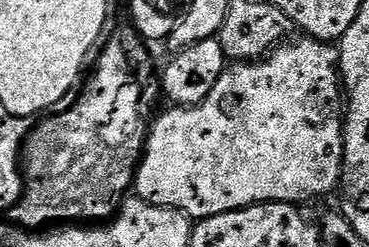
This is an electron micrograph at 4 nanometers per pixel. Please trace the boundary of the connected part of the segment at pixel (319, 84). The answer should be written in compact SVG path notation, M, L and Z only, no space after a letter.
M305 36L299 39L299 42L291 41L289 44L279 46L261 60L227 65L220 80L216 80L216 88L208 92L208 96L199 106L170 108L167 114L160 115L158 119L155 117L136 171L137 197L154 206L169 206L172 210L181 210L191 219L201 220L229 210L242 210L246 206L254 206L257 202L302 204L305 198L318 198L321 194L332 193L333 190L335 193L342 181L344 156L344 87L338 69L338 46Z

